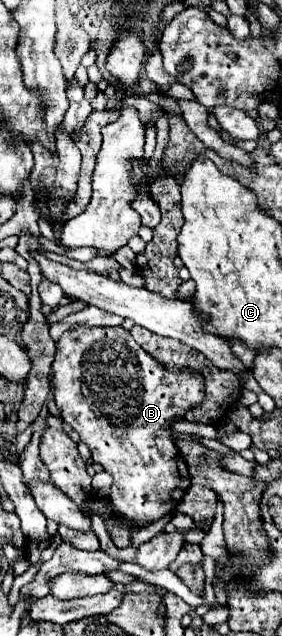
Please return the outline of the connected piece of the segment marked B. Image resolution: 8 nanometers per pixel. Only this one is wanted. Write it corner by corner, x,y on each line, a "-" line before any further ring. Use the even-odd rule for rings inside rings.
71,327
57,341
53,371
55,403
61,419
79,433
79,439
91,449
91,459
113,477
113,487
107,497
107,503
113,509
113,517
107,521
109,535
117,547
129,547
131,533
173,513
191,485
187,465
185,461
181,463
181,455
175,447
171,425
181,421
189,407
197,407
197,403
201,403
205,397
205,383
197,373
175,373
161,367
157,359
143,351
123,327

